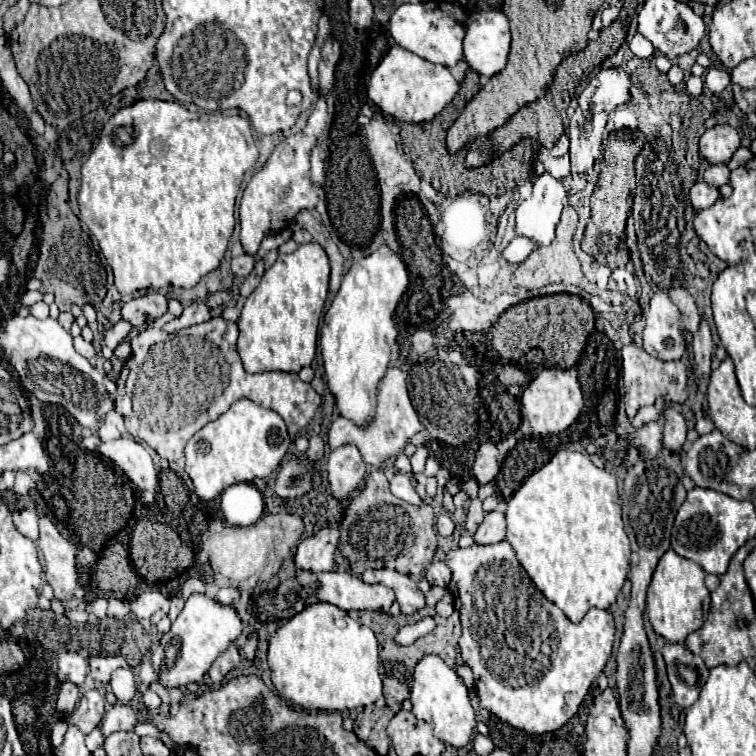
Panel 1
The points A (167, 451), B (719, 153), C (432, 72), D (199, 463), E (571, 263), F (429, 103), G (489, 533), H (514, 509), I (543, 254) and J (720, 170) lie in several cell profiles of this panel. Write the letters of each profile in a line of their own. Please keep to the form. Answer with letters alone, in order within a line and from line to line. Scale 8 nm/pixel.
A
B
C F
D
E I
G
H
J

